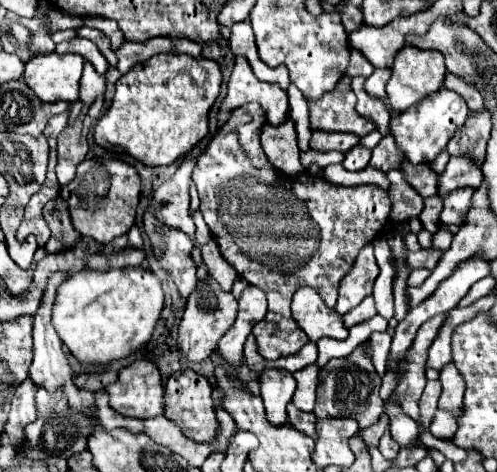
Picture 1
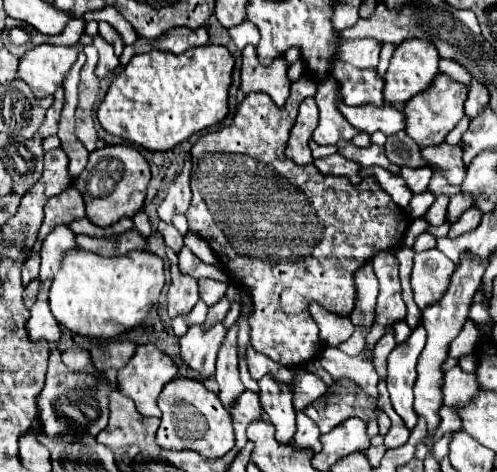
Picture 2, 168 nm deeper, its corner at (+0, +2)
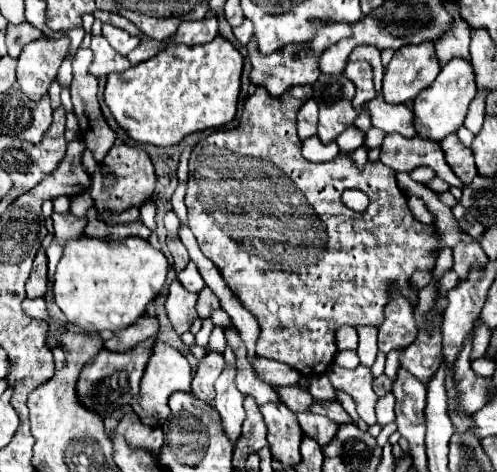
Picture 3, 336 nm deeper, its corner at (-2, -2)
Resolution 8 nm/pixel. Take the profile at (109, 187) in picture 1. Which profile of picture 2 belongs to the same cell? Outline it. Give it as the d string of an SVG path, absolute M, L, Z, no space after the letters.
M106 145L90 153L86 169L74 179L74 185L84 197L86 215L94 225L108 227L120 217L134 217L144 203L146 187L150 181L148 161L132 145Z

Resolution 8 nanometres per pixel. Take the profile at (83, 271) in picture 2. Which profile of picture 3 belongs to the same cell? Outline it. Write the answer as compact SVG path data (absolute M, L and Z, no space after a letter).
M80 237L64 245L62 259L54 275L54 299L66 315L68 323L78 325L86 333L120 331L138 321L146 307L166 283L168 261L162 251L154 249L148 241L130 237L124 241L108 243L100 239Z

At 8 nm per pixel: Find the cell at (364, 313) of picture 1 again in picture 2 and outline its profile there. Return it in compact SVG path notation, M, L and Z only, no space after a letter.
M358 327L350 339L346 339L342 345L338 345L338 349L344 351L346 355L360 355L364 349L364 337L366 335L368 335L368 331L364 331L364 327L360 331L360 327Z

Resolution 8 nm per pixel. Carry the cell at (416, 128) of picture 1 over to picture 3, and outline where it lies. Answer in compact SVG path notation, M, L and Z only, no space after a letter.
M452 59L448 65L440 69L436 81L414 99L412 111L414 111L416 133L430 141L442 141L446 135L456 133L464 125L468 105L474 99L474 95L476 95L476 85L474 85L474 73L470 61Z

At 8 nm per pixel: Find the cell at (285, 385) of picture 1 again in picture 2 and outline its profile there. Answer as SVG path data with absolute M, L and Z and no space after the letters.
M264 377L258 381L260 385L260 403L270 423L276 427L276 439L280 443L292 443L296 433L296 411L292 407L292 389L274 381L272 377Z

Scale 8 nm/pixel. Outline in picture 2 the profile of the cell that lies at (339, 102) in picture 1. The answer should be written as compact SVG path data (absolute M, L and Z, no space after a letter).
M338 103L342 115L358 129L368 135L374 131L382 131L384 135L398 133L406 127L404 113L398 111L394 105L360 105L360 107L348 107L346 103Z

